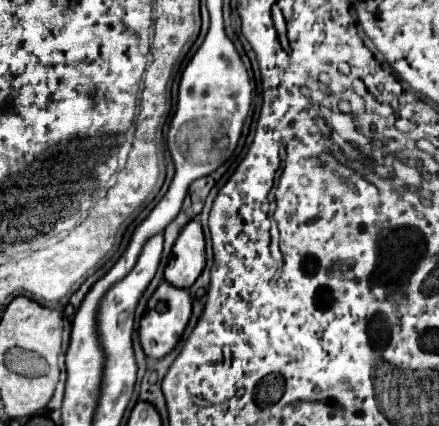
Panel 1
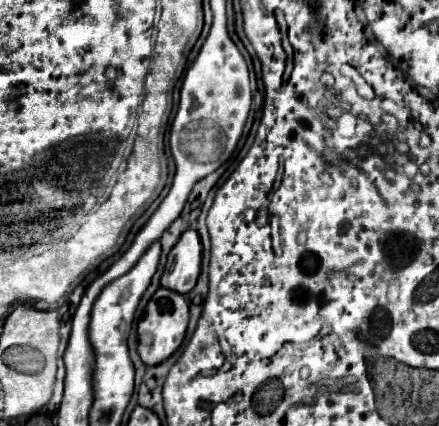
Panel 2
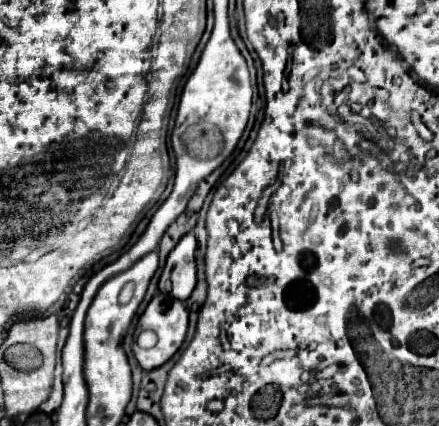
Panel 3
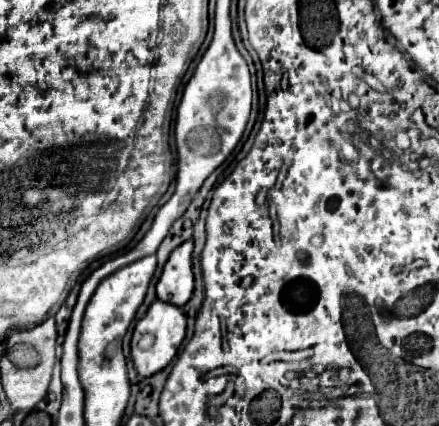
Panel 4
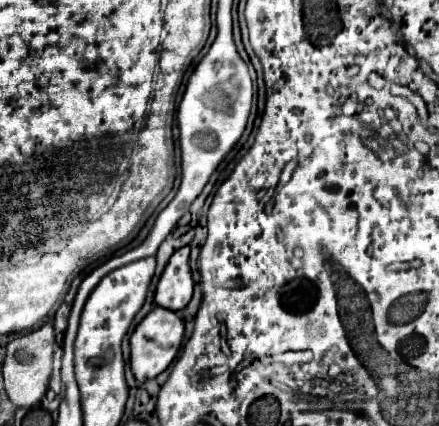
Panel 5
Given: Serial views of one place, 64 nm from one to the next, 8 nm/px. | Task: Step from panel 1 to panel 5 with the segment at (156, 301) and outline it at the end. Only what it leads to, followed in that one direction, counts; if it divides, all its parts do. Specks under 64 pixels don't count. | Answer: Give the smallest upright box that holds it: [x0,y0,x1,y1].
[130,306,184,382]

